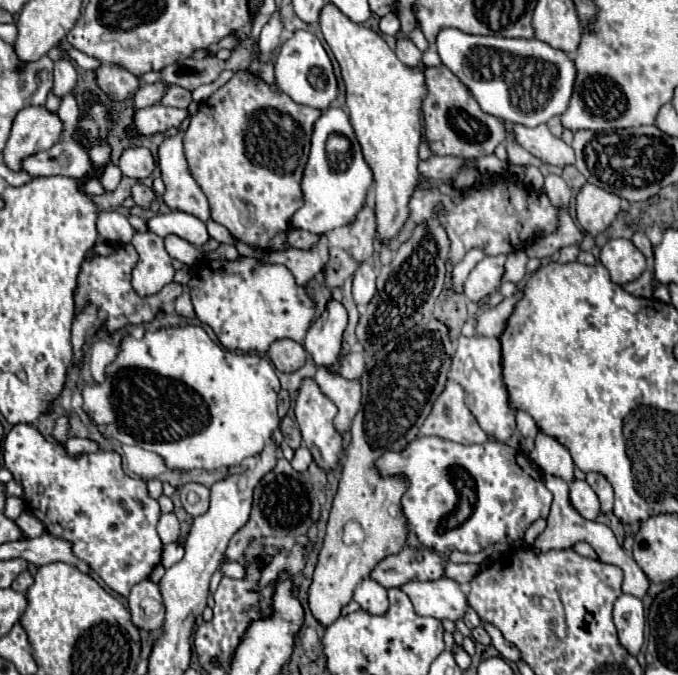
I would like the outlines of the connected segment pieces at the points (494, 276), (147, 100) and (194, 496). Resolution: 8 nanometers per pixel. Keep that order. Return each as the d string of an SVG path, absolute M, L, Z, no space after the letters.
M498 255L498 257L484 257L468 275L466 285L464 285L464 293L470 301L478 301L484 295L494 293L500 287L500 277L504 273L504 261L506 255Z
M156 81L152 85L144 85L142 89L138 89L138 93L134 97L134 107L142 109L142 107L148 107L148 105L160 103L160 99L166 93L166 89L168 89L168 85L164 81Z
M186 483L178 487L180 491L180 501L182 507L186 509L188 515L198 517L208 511L208 499L210 499L210 489L200 485L200 483Z

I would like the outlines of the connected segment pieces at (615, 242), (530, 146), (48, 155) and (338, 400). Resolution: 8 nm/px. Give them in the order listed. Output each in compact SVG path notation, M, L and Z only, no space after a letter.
M610 239L600 251L600 261L610 271L610 279L618 285L638 279L646 269L644 255L630 239Z
M504 123L504 127L514 135L514 141L518 141L520 147L530 151L532 155L540 157L548 165L574 165L574 151L570 145L566 145L562 139L554 137L548 127L542 123L538 127L524 127L524 125L512 125Z
M58 141L50 149L28 157L22 167L32 177L64 175L72 179L84 179L98 175L98 169L92 165L88 153L76 141Z
M318 367L314 381L318 383L320 391L338 407L338 415L334 419L336 429L340 433L348 431L350 423L362 403L360 381L346 381L340 373L330 371L326 367Z

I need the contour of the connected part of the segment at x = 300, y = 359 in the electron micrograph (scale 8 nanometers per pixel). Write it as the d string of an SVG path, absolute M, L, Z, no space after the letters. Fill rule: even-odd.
M280 339L280 341L274 341L270 345L268 357L278 371L292 373L292 371L298 371L304 365L308 353L300 343L290 341L290 339Z

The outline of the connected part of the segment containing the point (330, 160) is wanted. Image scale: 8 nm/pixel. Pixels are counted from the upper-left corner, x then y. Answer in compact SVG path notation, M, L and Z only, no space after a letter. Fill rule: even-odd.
M328 107L326 111L322 111L318 121L314 123L314 133L312 133L310 143L312 143L312 147L310 147L308 163L306 163L304 177L302 177L304 205L290 219L290 227L292 229L306 229L310 233L322 235L330 229L336 229L336 227L342 227L342 225L354 221L356 213L366 203L366 193L368 193L368 187L372 185L372 171L362 155L362 149L358 145L352 125L350 125L348 113L344 109ZM332 133L342 135L350 141L350 149L346 153L328 155L326 141Z

